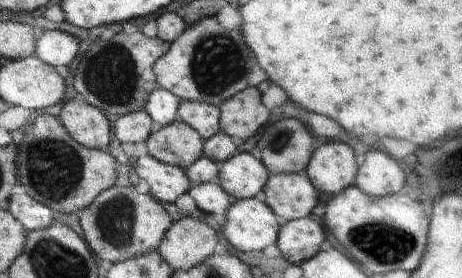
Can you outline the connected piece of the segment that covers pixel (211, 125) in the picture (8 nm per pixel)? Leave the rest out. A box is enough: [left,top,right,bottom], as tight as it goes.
[177,101,220,140]

